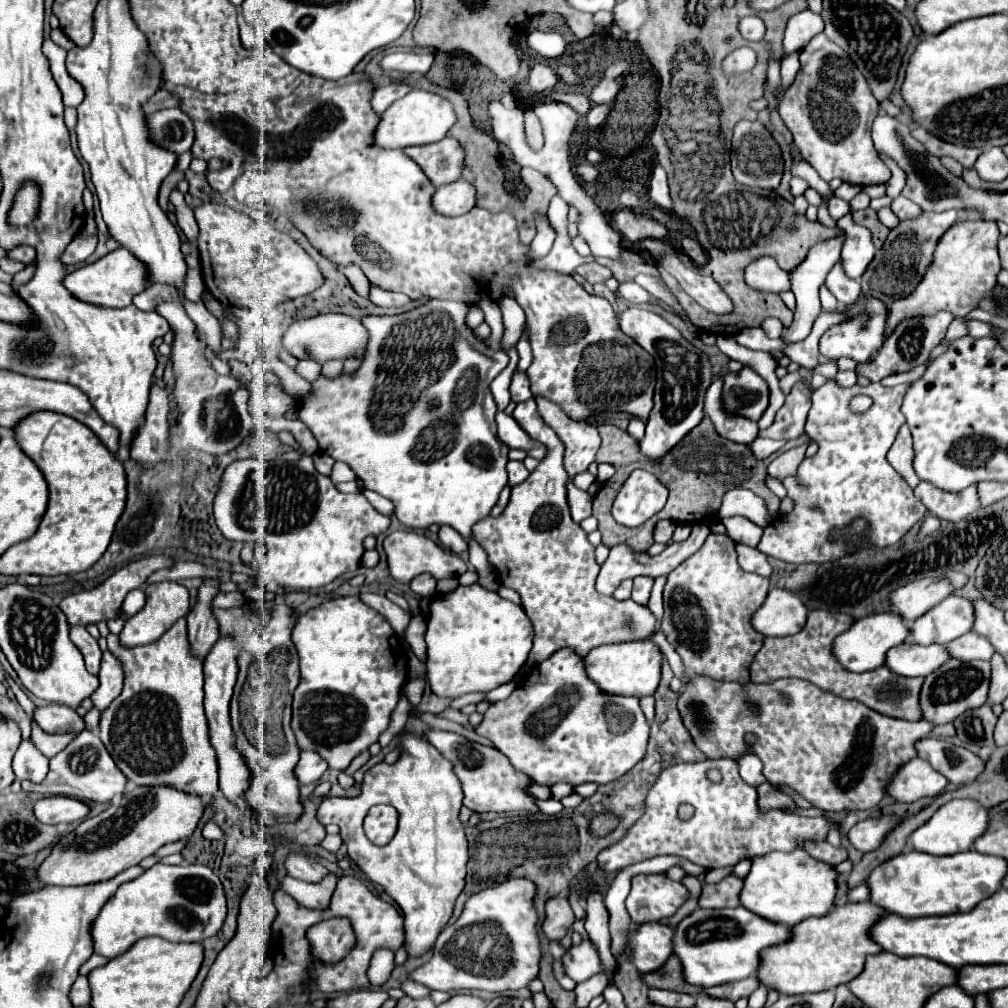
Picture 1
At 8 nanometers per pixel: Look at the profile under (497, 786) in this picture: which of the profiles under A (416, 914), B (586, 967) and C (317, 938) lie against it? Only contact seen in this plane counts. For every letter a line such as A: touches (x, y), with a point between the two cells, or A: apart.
A: touches (451, 765)
B: apart
C: apart

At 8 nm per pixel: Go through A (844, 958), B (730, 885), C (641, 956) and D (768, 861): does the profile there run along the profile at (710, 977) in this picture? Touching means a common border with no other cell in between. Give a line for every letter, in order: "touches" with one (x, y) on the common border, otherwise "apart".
A: touches (773, 946)
B: touches (719, 908)
C: touches (673, 941)
D: touches (766, 917)

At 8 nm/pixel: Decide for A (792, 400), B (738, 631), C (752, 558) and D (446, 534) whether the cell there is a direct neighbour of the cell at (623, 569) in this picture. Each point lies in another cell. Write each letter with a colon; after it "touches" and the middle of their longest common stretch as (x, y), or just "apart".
A: apart
B: touches (690, 555)
C: apart
D: apart

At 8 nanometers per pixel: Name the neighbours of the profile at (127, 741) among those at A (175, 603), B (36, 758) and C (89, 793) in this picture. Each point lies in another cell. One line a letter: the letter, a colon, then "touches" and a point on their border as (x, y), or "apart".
A: touches (149, 642)
B: apart
C: touches (112, 757)

